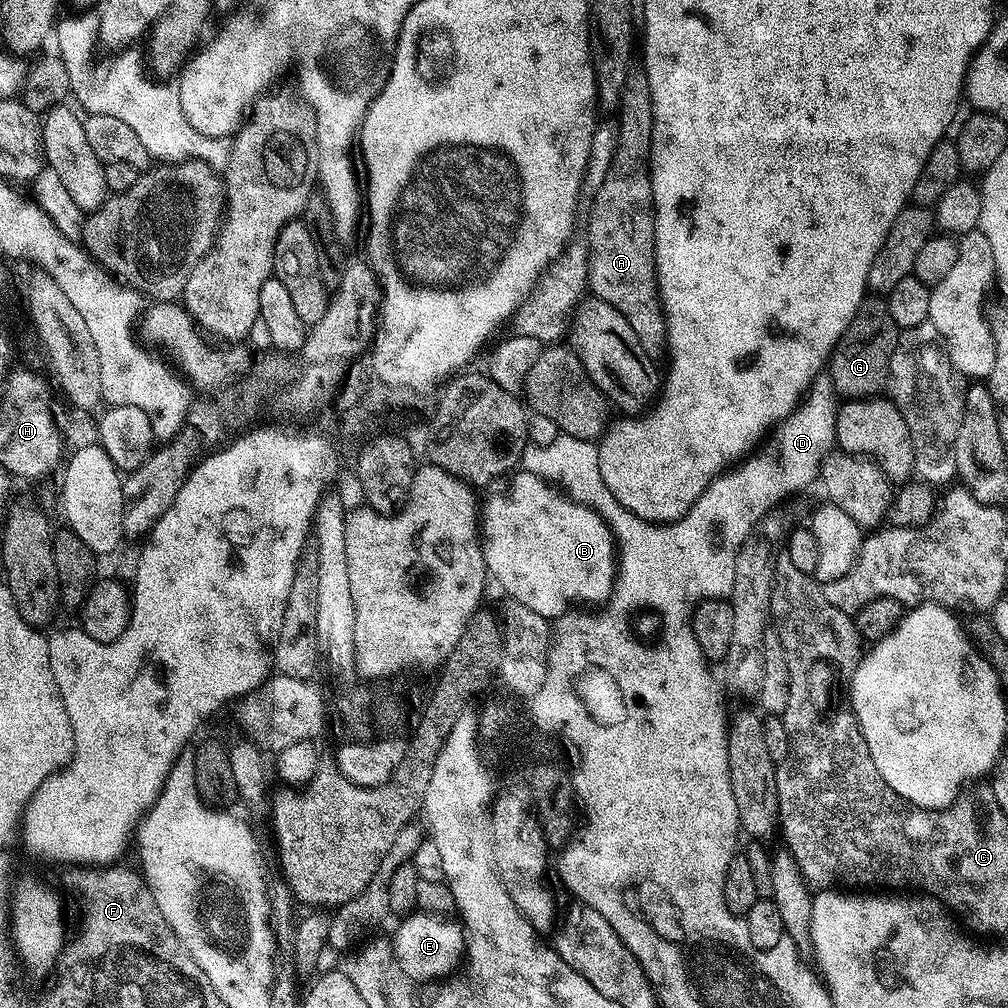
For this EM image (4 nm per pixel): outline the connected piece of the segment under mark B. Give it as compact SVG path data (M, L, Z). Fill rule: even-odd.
M523 470L513 471L507 478L487 485L486 492L488 497L485 500L483 497L482 507L478 512L478 532L482 537L484 566L487 575L491 579L493 576L500 583L507 599L522 602L522 606L530 606L534 614L559 618L571 609L568 607L572 600L582 596L604 598L611 593L614 571L618 566L614 541L608 524L593 508L568 499L549 481Z

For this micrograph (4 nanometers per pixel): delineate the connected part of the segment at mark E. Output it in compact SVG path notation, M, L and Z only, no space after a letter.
M417 910L399 921L396 936L394 935L392 940L392 949L396 951L400 968L412 977L413 981L439 981L453 975L461 967L466 956L466 933L455 919L448 919L452 918Z

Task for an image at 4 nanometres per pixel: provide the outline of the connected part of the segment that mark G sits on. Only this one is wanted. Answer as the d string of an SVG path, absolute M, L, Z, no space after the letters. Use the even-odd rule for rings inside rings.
M876 294L865 298L826 365L826 374L832 379L837 397L844 400L879 397L888 387L890 358L894 354L894 346L898 346L900 334L901 329L897 328L894 318L890 318L887 299Z

